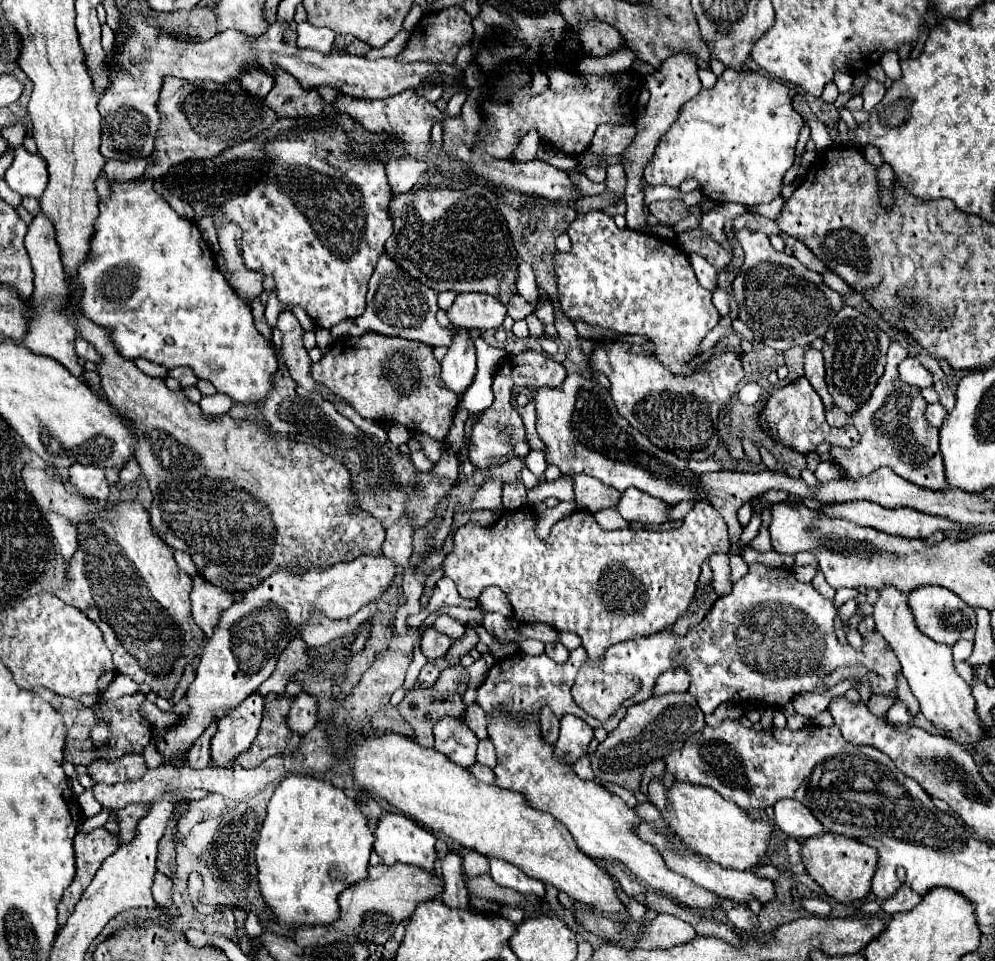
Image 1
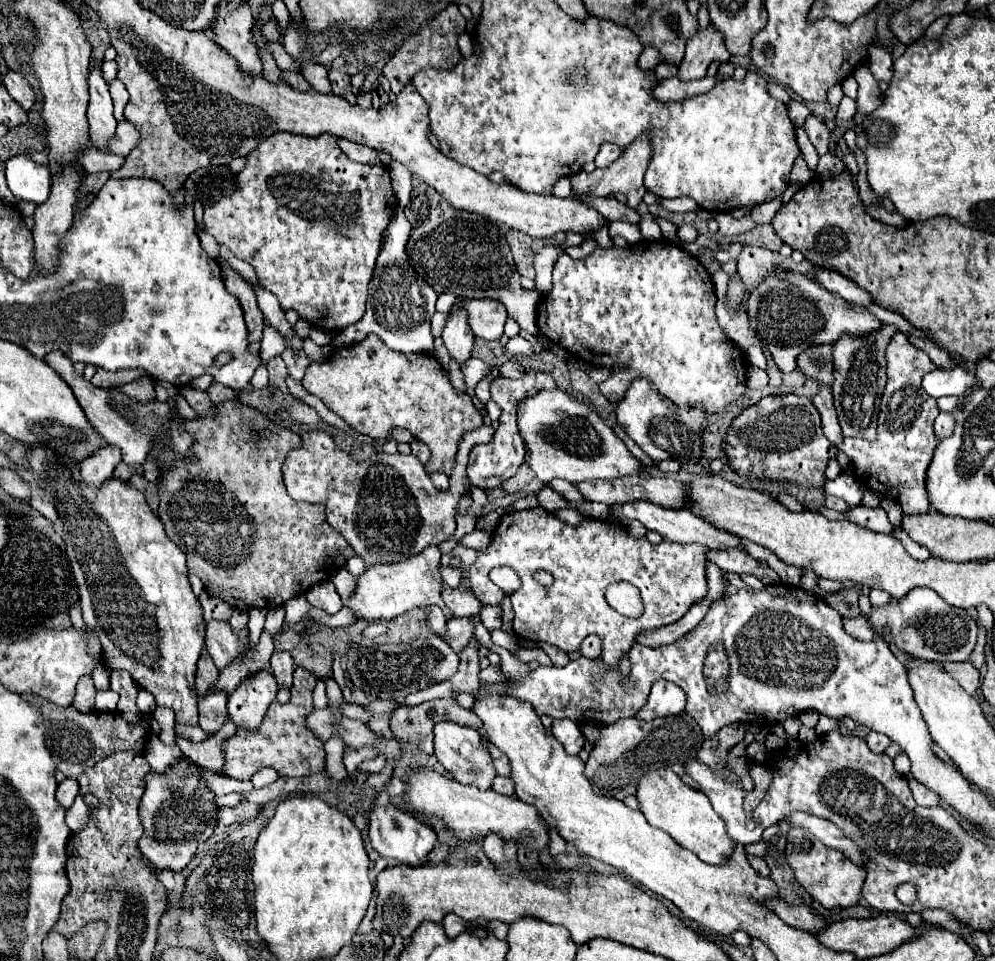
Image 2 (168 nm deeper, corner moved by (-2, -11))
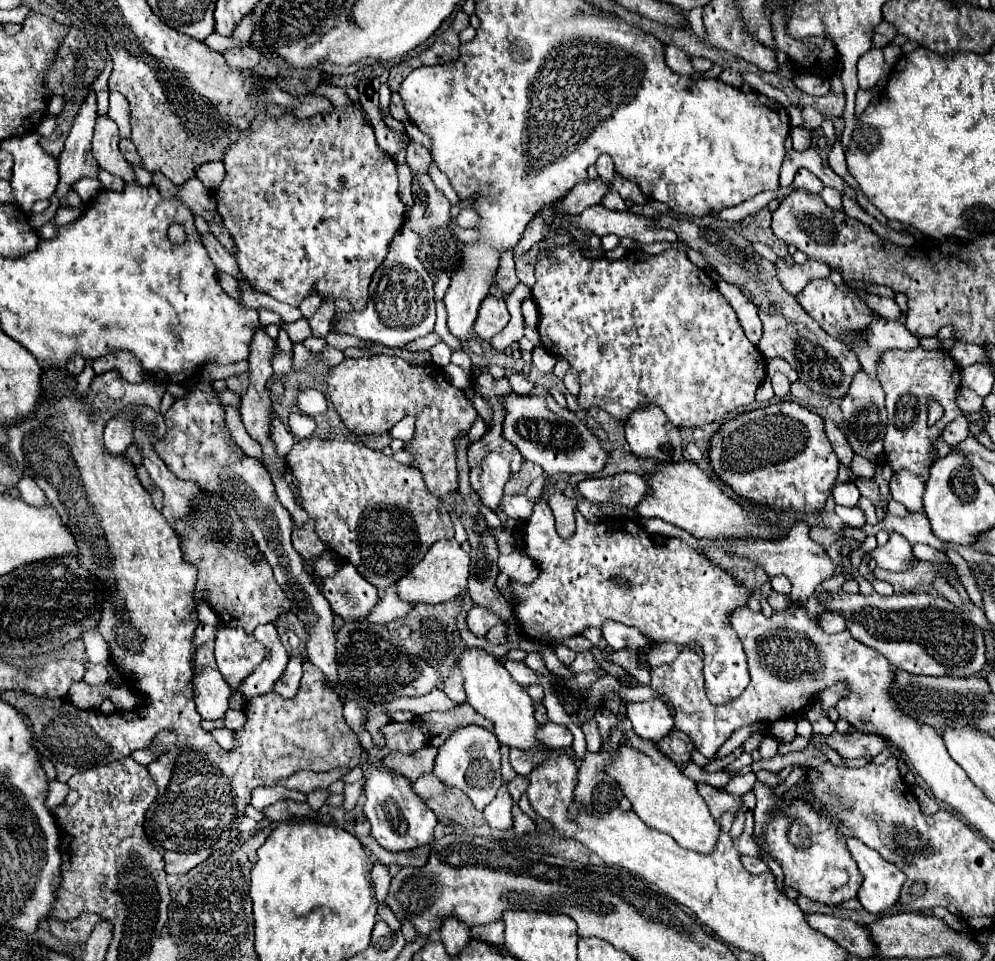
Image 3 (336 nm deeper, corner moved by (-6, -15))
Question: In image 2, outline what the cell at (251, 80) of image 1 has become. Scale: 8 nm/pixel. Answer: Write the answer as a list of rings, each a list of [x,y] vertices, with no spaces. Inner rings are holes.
[[[242,2],[234,10],[222,8],[218,12],[218,22],[214,26],[214,34],[216,34],[214,42],[238,62],[238,68],[244,74],[260,76],[262,60],[252,42],[252,26],[254,26],[254,18],[246,2]]]

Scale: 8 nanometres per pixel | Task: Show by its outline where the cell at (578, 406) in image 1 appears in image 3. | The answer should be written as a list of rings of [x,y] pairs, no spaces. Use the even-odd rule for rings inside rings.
[[[536,386],[526,396],[512,392],[502,398],[502,406],[506,410],[502,436],[520,450],[524,460],[540,464],[548,476],[560,472],[578,474],[582,472],[582,466],[584,474],[596,474],[604,468],[608,452],[600,446],[598,438],[590,434],[586,424],[582,424],[574,412],[558,406],[556,400],[546,392],[546,388]],[[580,458],[584,458],[584,464]]]

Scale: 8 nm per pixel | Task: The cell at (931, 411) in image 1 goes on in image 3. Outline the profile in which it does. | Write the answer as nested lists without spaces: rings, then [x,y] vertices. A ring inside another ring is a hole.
[[[958,416],[954,422],[950,422],[946,428],[944,428],[944,432],[942,432],[942,436],[944,436],[944,440],[948,442],[948,446],[956,446],[960,440],[964,440],[966,436],[968,436],[970,432],[968,432],[968,420],[966,420],[966,416]]]

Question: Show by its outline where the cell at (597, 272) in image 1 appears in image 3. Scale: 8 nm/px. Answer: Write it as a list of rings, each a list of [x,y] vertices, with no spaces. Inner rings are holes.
[[[566,244],[566,246],[554,246],[548,250],[542,250],[536,258],[536,268],[534,268],[534,276],[536,276],[536,284],[532,288],[532,300],[538,304],[538,312],[540,312],[540,322],[538,322],[538,334],[542,340],[542,346],[568,360],[570,368],[578,372],[578,380],[580,380],[580,394],[578,394],[578,404],[582,410],[590,410],[590,408],[602,408],[606,410],[610,416],[626,422],[628,416],[638,410],[638,408],[646,408],[648,404],[658,406],[666,418],[682,428],[682,426],[704,426],[710,422],[718,422],[722,420],[728,412],[748,406],[754,402],[754,392],[756,388],[764,382],[766,378],[766,360],[764,356],[760,356],[758,348],[746,338],[736,312],[732,310],[732,306],[728,304],[728,300],[718,292],[714,280],[708,276],[706,270],[694,266],[684,252],[680,250],[666,250],[658,256],[648,256],[640,250],[628,250],[624,258],[620,260],[608,260],[608,258],[598,258],[598,260],[590,260],[584,258],[584,254],[574,246],[574,244]]]

